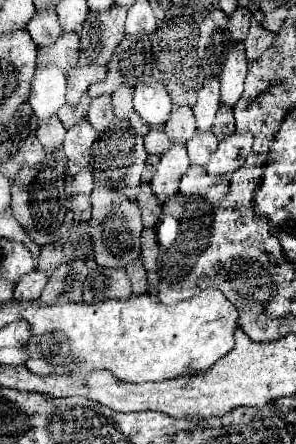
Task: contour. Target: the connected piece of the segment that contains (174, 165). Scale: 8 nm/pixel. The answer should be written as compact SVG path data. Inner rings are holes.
M171 143L169 151L165 151L165 155L161 155L157 163L157 171L151 181L153 193L161 201L177 193L179 179L185 175L187 167L189 167L189 157L187 157L185 143Z

